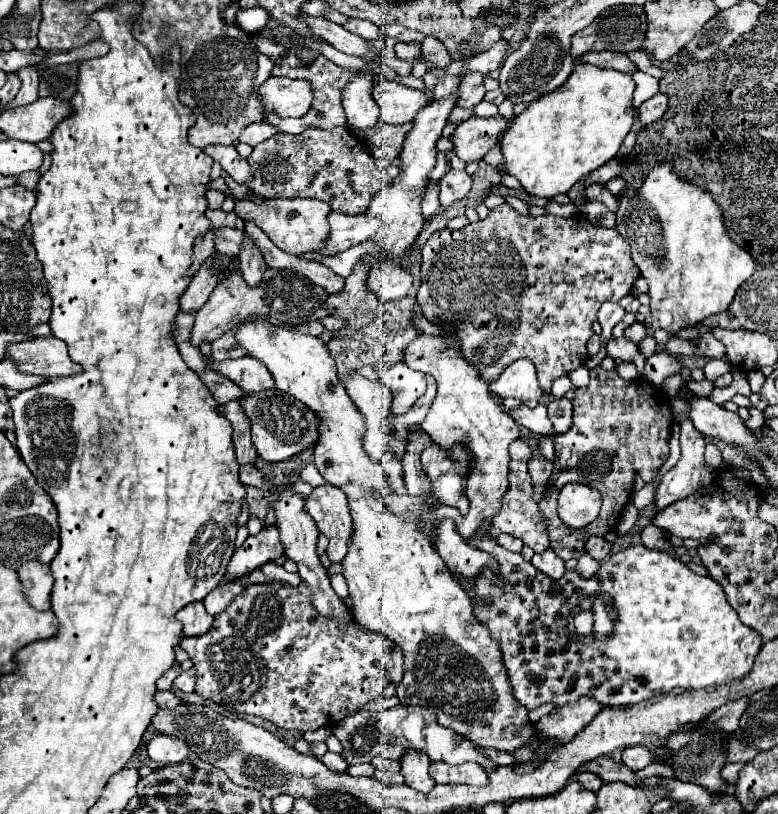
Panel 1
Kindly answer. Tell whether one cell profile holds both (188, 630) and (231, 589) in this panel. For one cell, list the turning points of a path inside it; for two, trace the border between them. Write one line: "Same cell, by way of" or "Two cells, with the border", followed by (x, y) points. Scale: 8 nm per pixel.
Two cells, with the border (203, 601), (205, 608), (207, 609), (207, 612), (214, 617)

